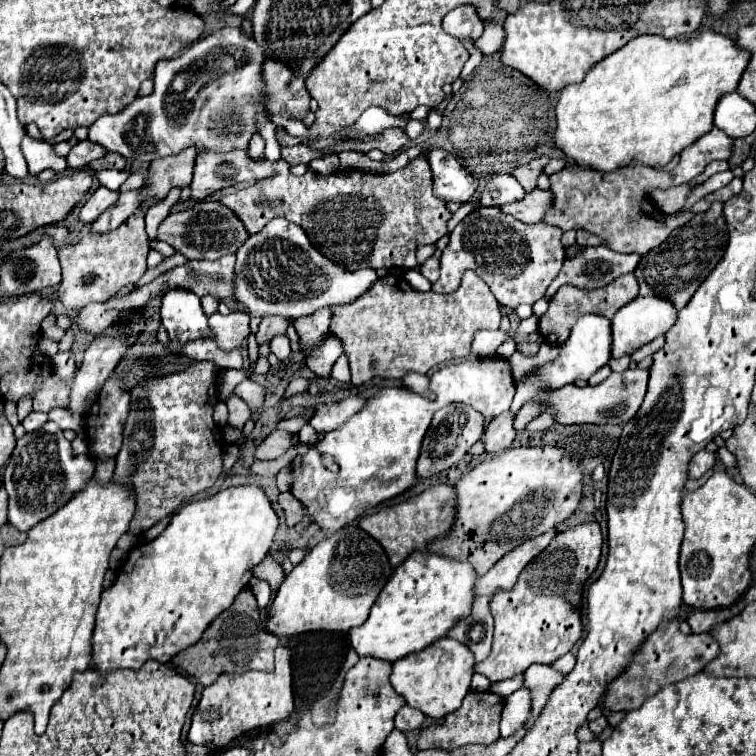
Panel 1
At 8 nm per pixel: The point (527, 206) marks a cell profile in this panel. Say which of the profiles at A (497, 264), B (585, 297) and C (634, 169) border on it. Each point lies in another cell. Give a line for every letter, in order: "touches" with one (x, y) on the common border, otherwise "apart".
A: touches (523, 221)
B: apart
C: touches (552, 205)

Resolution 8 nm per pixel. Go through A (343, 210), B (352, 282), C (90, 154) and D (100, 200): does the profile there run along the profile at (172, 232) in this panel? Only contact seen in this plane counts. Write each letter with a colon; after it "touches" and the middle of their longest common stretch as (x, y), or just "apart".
A: touches (236, 215)
B: touches (243, 244)
C: apart
D: apart

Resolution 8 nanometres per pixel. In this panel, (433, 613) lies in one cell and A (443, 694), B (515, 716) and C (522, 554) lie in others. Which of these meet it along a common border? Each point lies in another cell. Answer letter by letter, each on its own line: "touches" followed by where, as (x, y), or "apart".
A: touches (420, 651)
B: apart
C: touches (473, 587)

